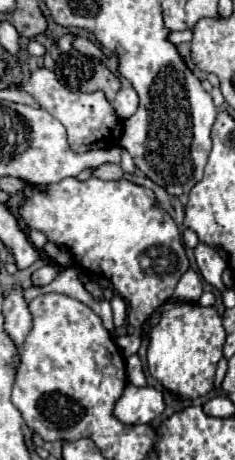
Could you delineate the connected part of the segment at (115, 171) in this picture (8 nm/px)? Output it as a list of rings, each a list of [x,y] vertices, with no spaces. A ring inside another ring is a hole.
[[[106,163],[94,168],[92,175],[106,181],[118,181],[122,178],[122,168],[120,164]]]

